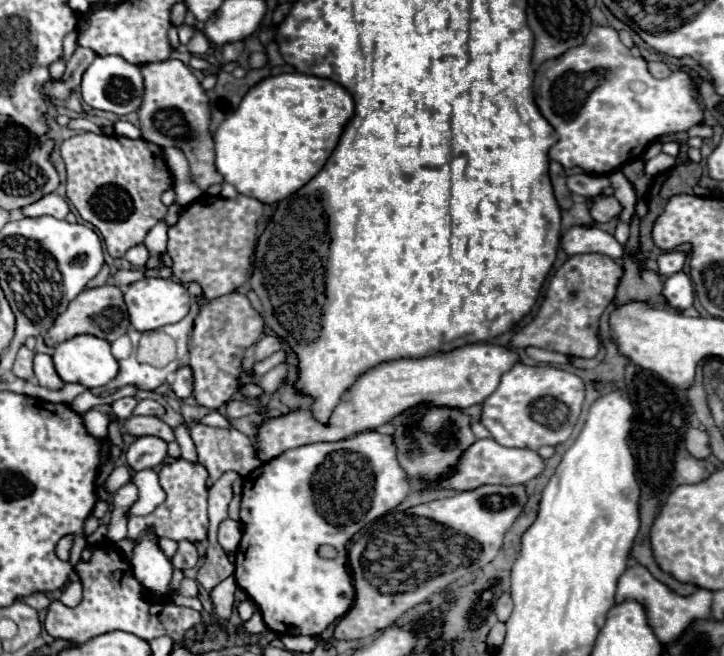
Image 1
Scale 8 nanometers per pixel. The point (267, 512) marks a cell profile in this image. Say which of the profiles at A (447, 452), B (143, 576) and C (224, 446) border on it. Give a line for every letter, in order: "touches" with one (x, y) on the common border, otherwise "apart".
A: touches (399, 463)
B: apart
C: touches (253, 470)

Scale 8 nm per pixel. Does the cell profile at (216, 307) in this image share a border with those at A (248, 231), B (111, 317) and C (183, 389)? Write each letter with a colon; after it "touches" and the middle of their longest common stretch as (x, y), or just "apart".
A: touches (221, 295)
B: apart
C: touches (192, 378)

